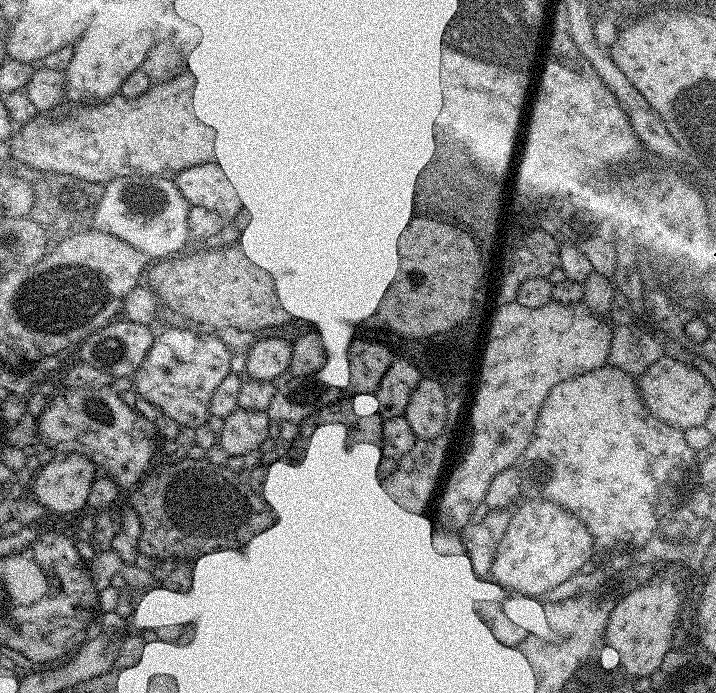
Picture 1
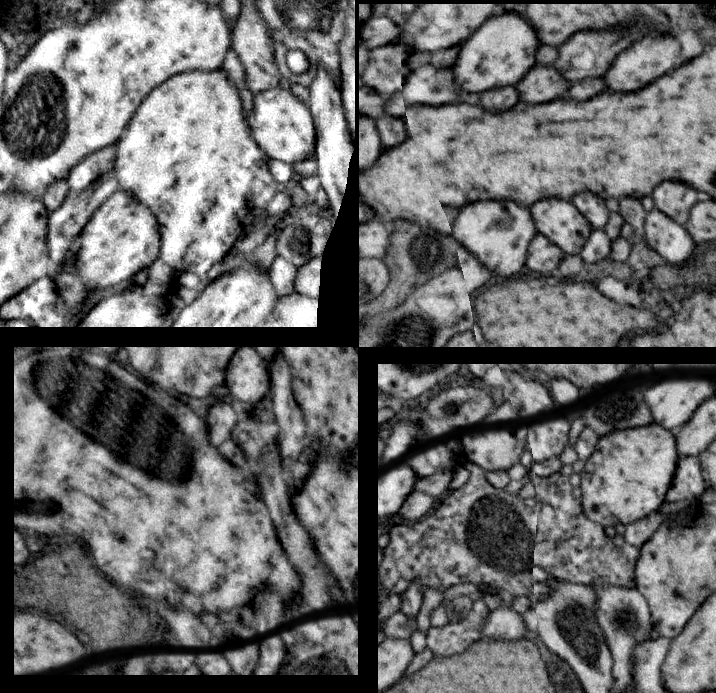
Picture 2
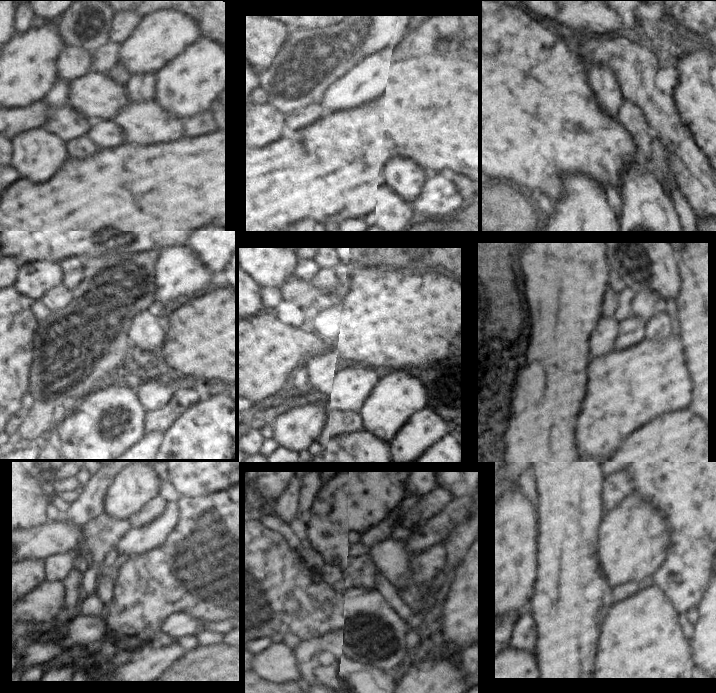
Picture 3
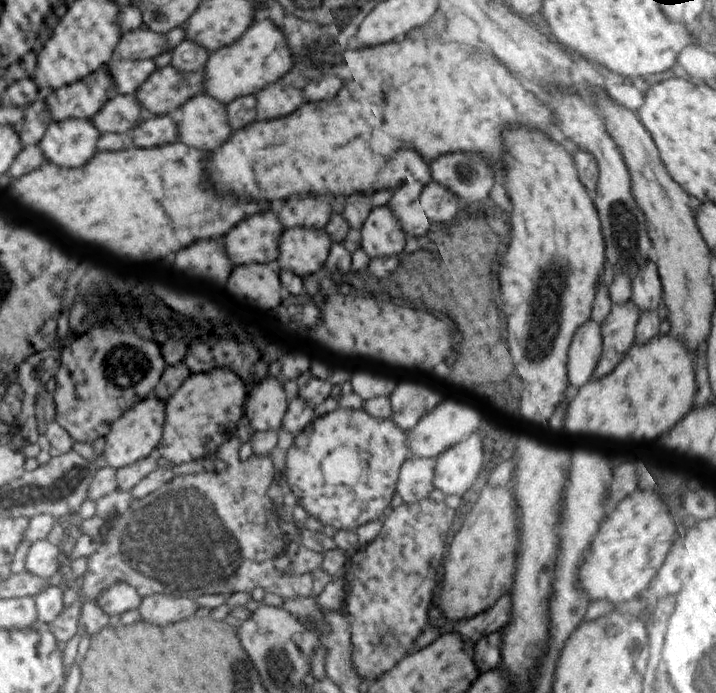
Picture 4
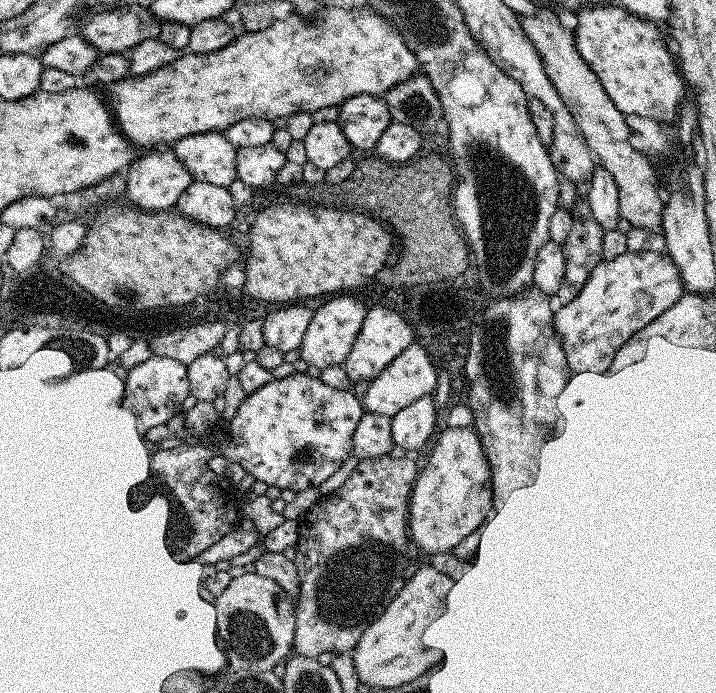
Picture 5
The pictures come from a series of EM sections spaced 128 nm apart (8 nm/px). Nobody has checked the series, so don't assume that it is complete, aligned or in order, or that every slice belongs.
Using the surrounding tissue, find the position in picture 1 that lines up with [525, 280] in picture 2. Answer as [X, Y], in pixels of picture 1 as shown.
[196, 247]

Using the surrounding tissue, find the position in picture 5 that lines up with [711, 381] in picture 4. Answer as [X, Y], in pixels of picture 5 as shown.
[680, 296]

